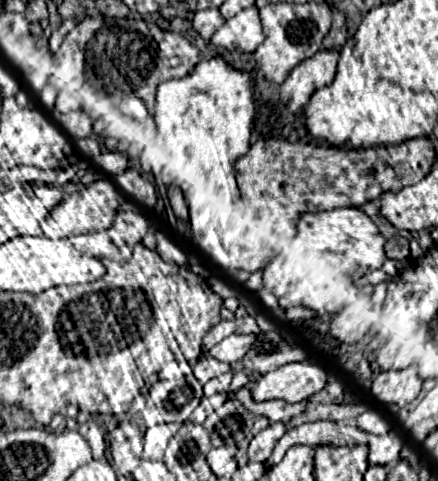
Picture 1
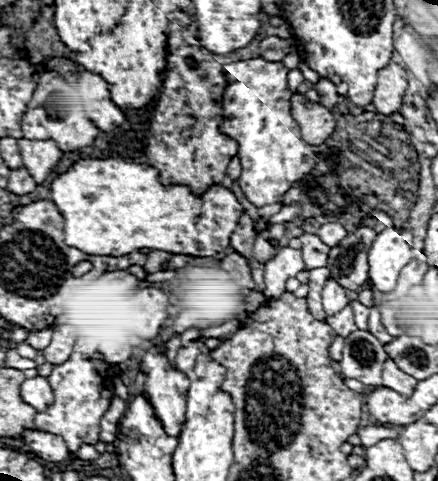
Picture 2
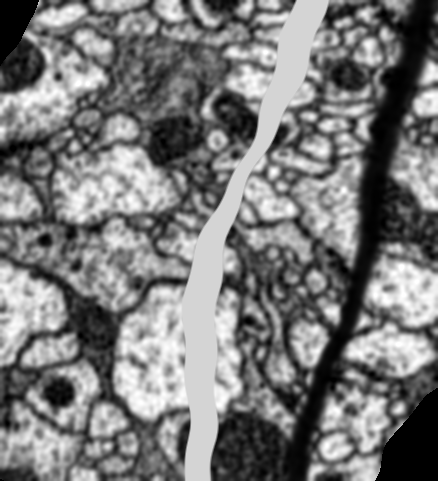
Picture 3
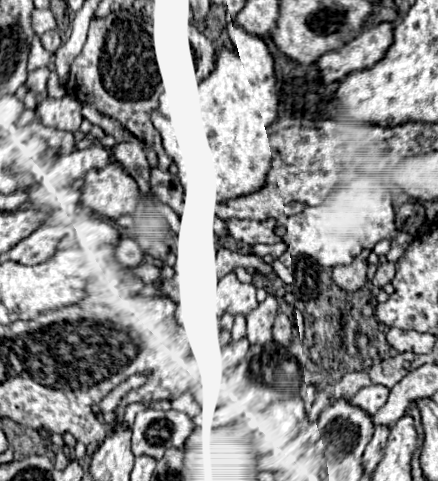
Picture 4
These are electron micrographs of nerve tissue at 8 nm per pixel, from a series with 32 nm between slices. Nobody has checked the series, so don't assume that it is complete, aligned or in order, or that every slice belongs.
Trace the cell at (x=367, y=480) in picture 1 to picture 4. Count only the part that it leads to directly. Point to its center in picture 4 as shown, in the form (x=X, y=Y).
(x=374, y=454)

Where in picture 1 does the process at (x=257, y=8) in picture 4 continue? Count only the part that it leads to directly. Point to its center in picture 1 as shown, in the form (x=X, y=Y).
(x=242, y=32)

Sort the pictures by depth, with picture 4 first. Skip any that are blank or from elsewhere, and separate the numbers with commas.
4, 3, 2, 1

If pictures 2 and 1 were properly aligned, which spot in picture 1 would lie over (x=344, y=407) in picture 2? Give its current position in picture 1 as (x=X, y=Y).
(x=114, y=397)

